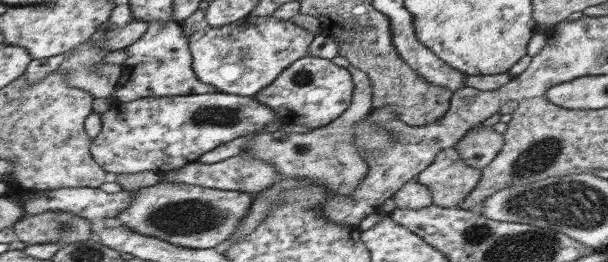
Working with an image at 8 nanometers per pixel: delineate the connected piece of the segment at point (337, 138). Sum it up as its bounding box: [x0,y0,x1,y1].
[238,66,371,196]

